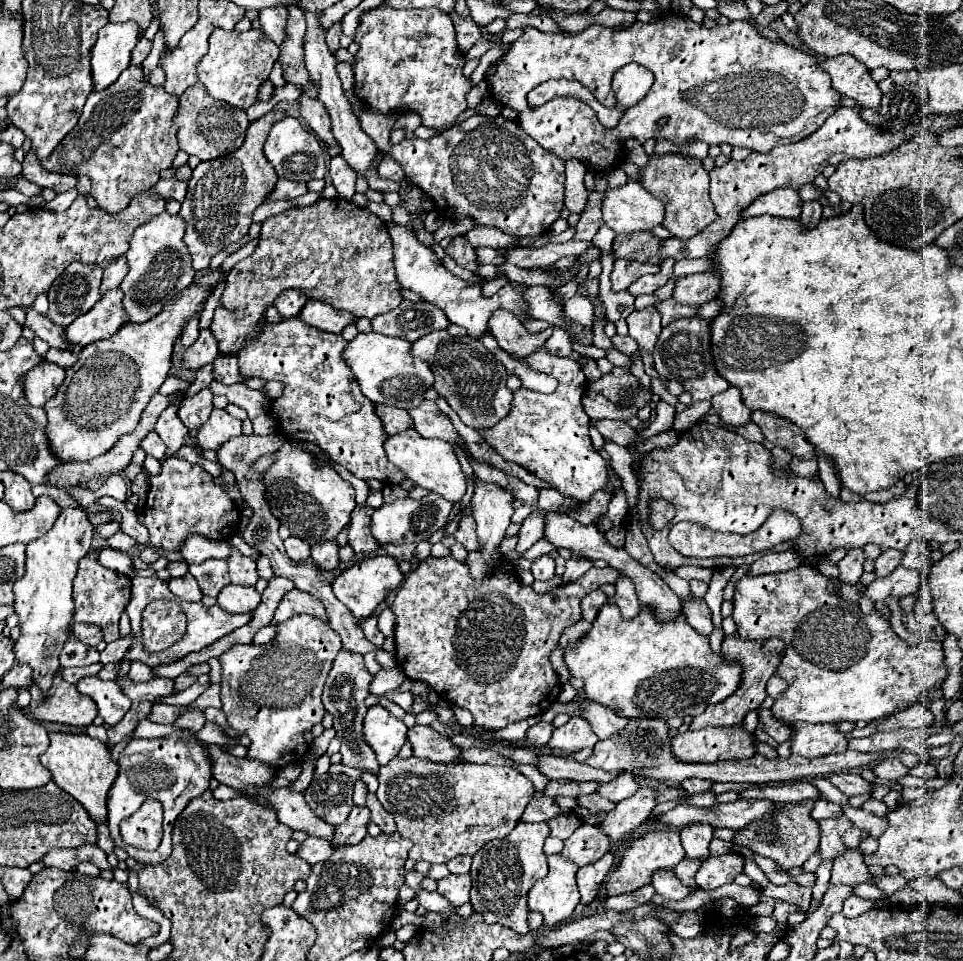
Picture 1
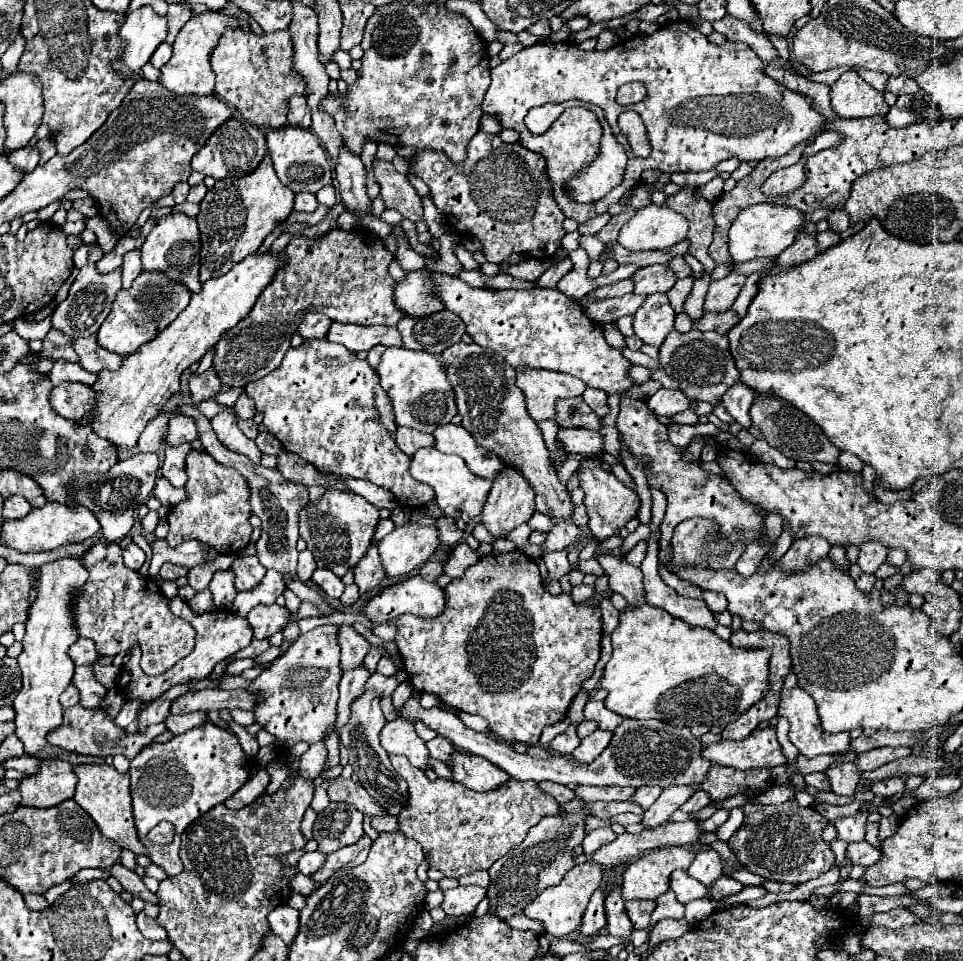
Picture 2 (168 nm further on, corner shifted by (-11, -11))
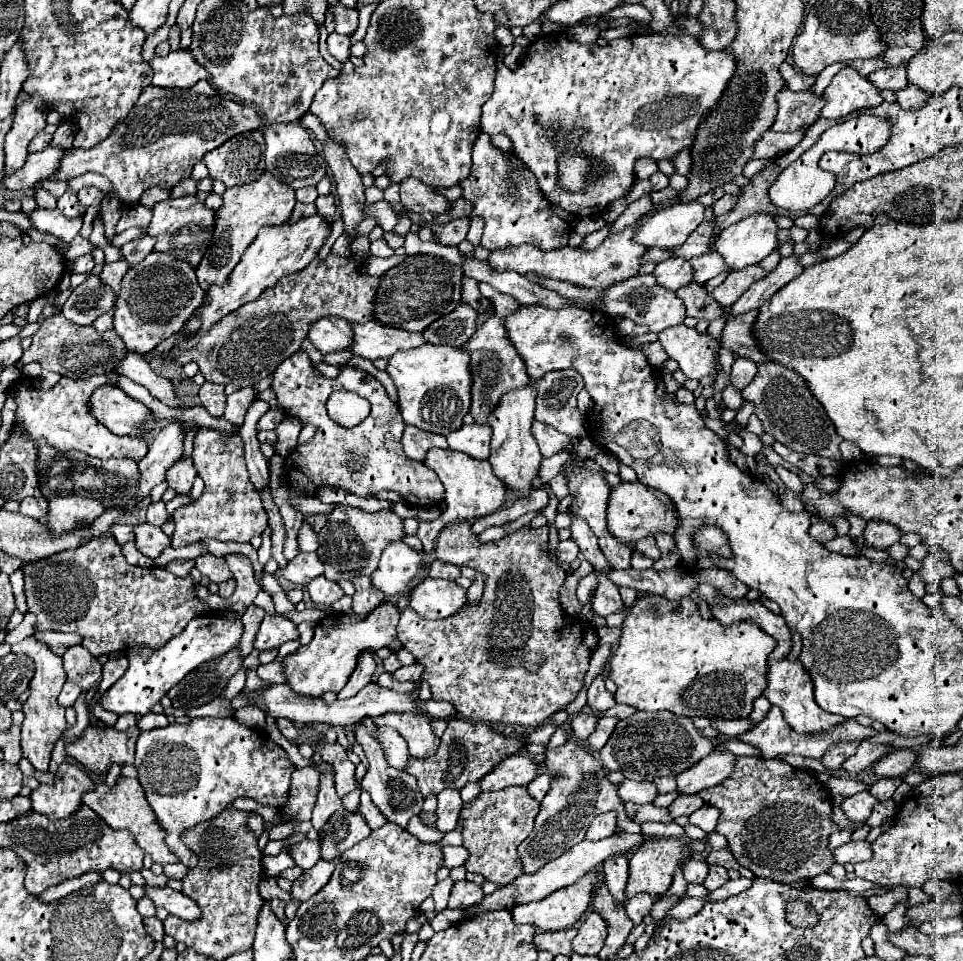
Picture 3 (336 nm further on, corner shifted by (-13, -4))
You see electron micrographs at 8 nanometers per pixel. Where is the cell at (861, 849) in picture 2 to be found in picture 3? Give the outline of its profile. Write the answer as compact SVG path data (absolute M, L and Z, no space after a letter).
M860 840L860 842L846 842L842 846L838 846L834 850L834 860L838 864L846 864L846 862L862 862L862 860L870 860L872 858L872 844L868 840Z

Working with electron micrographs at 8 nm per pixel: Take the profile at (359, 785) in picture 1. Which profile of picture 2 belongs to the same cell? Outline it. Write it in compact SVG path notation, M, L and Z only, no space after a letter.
M376 815L376 817L372 817L372 827L380 833L380 831L398 831L399 824L390 815Z

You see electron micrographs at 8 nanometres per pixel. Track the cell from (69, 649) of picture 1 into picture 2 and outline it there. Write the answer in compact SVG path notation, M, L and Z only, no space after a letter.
M94 663L94 677L96 677L96 681L100 681L106 689L116 687L118 673L120 673L120 669L114 667L114 665L106 665L106 667L104 667L104 665Z

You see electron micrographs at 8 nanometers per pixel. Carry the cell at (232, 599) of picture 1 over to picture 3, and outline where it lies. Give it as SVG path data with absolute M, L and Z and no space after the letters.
M274 612L274 614L266 614L264 620L260 622L260 628L254 640L254 648L258 650L278 648L286 640L296 640L296 638L298 638L296 624L290 618Z

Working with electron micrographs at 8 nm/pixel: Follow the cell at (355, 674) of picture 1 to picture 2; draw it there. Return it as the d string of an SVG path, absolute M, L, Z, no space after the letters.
M374 673L368 679L364 697L360 697L360 701L356 701L356 705L352 707L352 717L350 717L348 725L344 727L344 733L340 733L340 741L350 753L350 765L354 767L354 773L358 775L360 785L364 785L364 789L376 799L376 803L392 817L398 817L400 811L408 805L408 785L392 769L388 753L380 747L378 733L386 725L386 719L384 719L384 713L382 713L378 701L380 701L380 697L392 695L392 691L398 685L400 685L400 681L396 677L384 677L380 673Z

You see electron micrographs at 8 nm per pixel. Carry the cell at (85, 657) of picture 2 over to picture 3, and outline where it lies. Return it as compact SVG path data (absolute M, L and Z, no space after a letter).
M38 632L38 640L50 646L50 650L58 656L62 656L70 646L82 644L82 638L78 634L64 634L64 632Z

